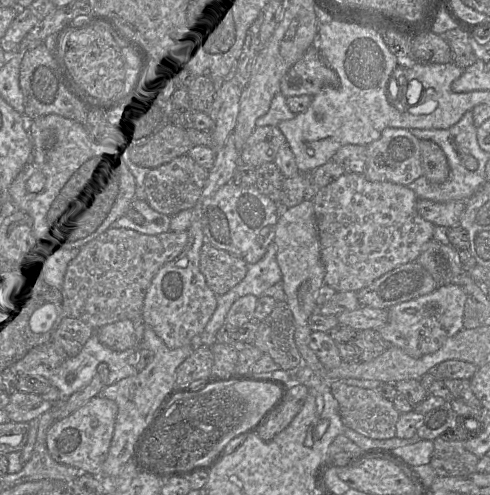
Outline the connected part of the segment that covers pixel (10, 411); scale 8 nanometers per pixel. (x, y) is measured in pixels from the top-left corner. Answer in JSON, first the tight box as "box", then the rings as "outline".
{"box":[5,391,54,423],"outline":[[[18,391],[10,396],[10,402],[5,410],[10,421],[30,423],[50,410],[54,404],[44,400],[38,394]]]}

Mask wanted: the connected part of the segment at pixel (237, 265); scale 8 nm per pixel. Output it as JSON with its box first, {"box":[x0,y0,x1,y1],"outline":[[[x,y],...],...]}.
{"box":[199,243,248,295],"outline":[[[204,243],[199,255],[199,270],[205,278],[209,289],[216,295],[224,295],[240,283],[246,276],[248,264],[239,256],[217,249],[209,243]]]}

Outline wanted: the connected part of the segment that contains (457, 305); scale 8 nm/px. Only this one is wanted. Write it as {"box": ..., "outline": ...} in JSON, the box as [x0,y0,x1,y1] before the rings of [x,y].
{"box":[378,284,466,357],"outline":[[[454,284],[438,286],[434,291],[388,308],[388,321],[378,329],[388,345],[394,345],[412,357],[436,352],[443,343],[463,328],[466,294]]]}

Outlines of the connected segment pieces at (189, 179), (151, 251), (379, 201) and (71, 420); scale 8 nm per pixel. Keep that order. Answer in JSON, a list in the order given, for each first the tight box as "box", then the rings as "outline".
[{"box":[144,154,208,217],"outline":[[[187,154],[181,155],[148,171],[144,179],[145,201],[153,210],[169,217],[182,210],[192,209],[206,185],[208,173]]]},{"box":[60,228,187,330],"outline":[[[125,228],[103,231],[81,246],[66,267],[60,286],[64,317],[79,319],[94,330],[117,321],[142,317],[144,298],[152,279],[162,266],[183,251],[187,241],[187,231],[157,235]]]},{"box":[312,173,436,292],"outline":[[[344,173],[336,180],[321,188],[312,198],[314,205],[314,213],[319,237],[320,255],[322,263],[325,267],[324,284],[332,287],[337,292],[343,291],[359,291],[368,287],[376,279],[391,271],[397,266],[415,261],[423,250],[424,245],[434,237],[436,226],[422,218],[417,210],[416,203],[418,198],[416,194],[408,188],[408,186],[392,183],[392,182],[375,182],[369,181],[360,173]]]},{"box":[46,395,117,478],"outline":[[[100,395],[63,419],[56,420],[47,432],[46,445],[56,462],[78,468],[82,473],[101,478],[101,469],[107,457],[114,433],[117,405]]]}]

